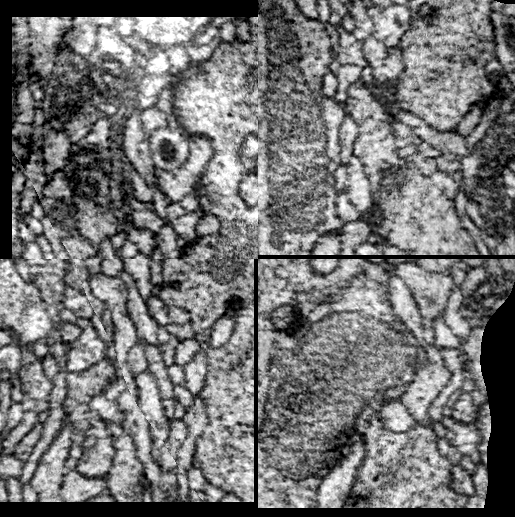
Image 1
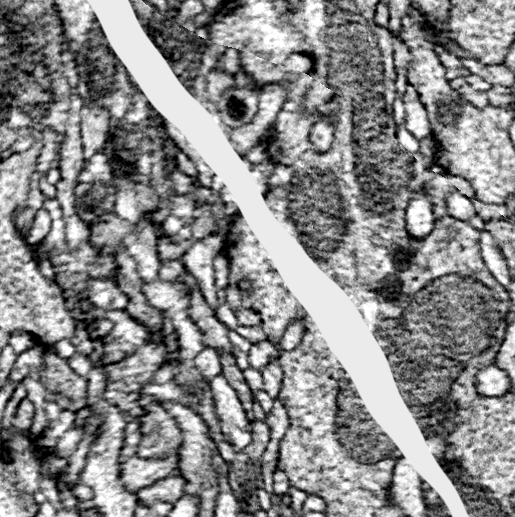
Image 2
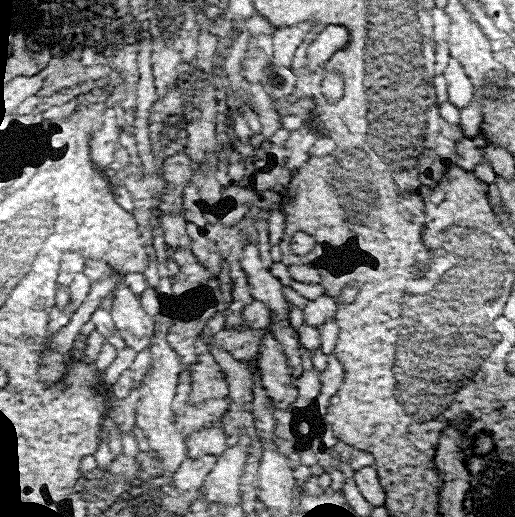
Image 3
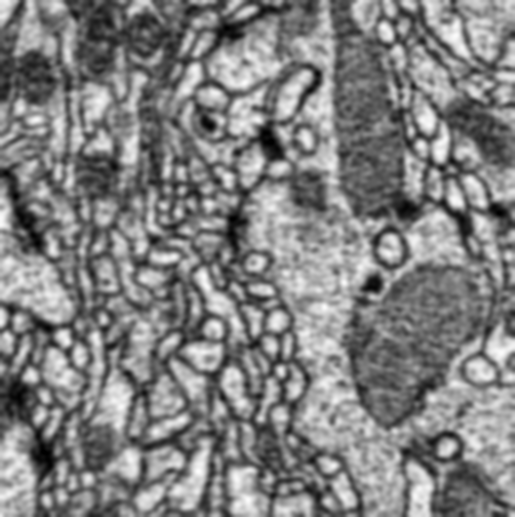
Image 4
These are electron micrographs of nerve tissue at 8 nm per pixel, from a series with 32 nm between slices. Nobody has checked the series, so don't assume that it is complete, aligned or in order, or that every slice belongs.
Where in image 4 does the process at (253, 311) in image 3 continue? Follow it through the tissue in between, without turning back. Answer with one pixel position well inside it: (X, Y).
(213, 329)

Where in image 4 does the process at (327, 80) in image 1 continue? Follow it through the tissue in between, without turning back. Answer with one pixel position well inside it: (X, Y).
(385, 32)

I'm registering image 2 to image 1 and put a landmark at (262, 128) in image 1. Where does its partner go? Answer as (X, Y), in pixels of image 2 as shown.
(320, 64)

